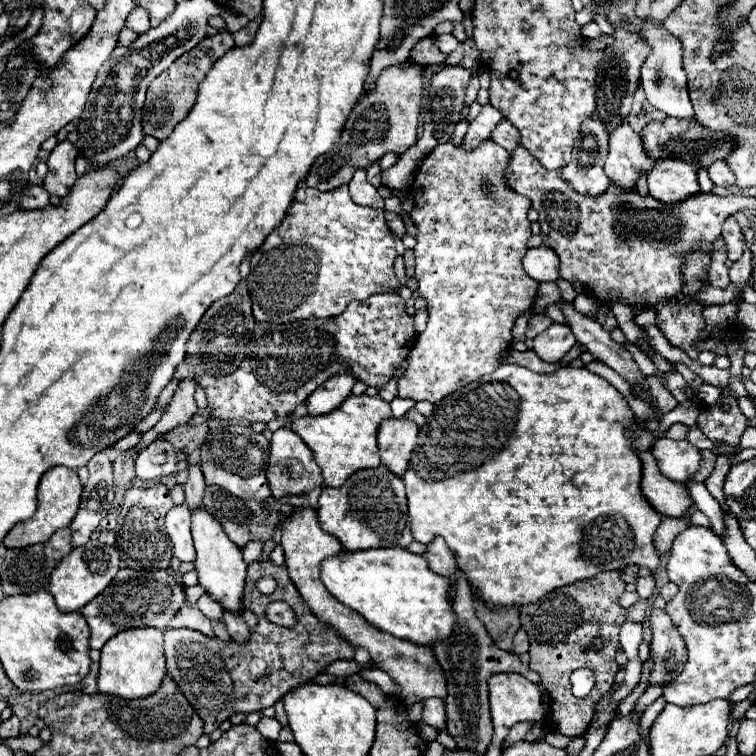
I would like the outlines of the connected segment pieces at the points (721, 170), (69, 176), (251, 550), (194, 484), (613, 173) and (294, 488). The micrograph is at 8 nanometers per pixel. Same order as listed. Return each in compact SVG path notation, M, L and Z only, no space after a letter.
M718 160L716 164L710 164L710 166L708 166L708 174L710 174L710 180L712 180L716 186L732 186L732 184L734 184L734 174L732 174L732 170L726 166L724 160Z
M68 140L58 142L58 146L50 152L48 156L48 174L44 176L44 188L48 194L64 198L70 188L76 182L76 170L74 170L74 162L76 162L78 150L74 148L74 144L70 144Z
M250 540L246 546L242 546L244 562L246 562L246 564L258 562L260 556L262 556L262 550L264 550L264 542L260 542L260 540Z
M192 464L192 466L190 466L190 478L188 478L188 482L184 484L184 492L186 492L186 502L184 502L184 504L186 504L192 512L202 508L204 488L206 488L204 474L202 474L202 470L200 470L198 464Z
M626 120L610 132L608 158L604 164L606 176L624 188L634 188L638 174L648 172L654 160L646 156L640 134L636 134Z
M280 428L274 432L270 440L270 468L268 468L268 484L274 498L284 496L300 496L308 494L310 490L322 486L322 472L316 464L312 450L300 440L300 436L294 430Z

